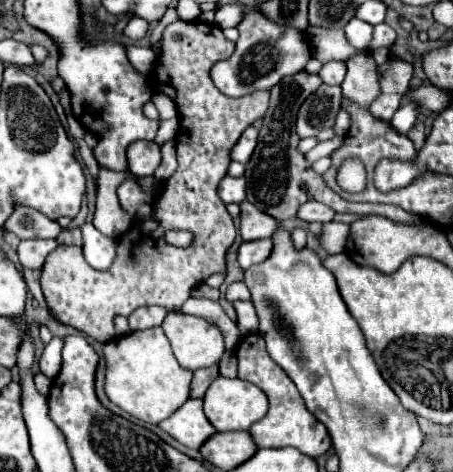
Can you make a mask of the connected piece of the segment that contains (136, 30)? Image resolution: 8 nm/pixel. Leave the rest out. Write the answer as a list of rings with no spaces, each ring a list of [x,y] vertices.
[[[133,16],[133,18],[129,20],[129,24],[125,26],[123,34],[129,36],[129,38],[133,38],[133,40],[139,40],[139,38],[143,38],[143,36],[147,34],[147,28],[149,28],[149,22],[147,22],[147,20],[143,20],[143,18],[139,18],[139,16]]]

